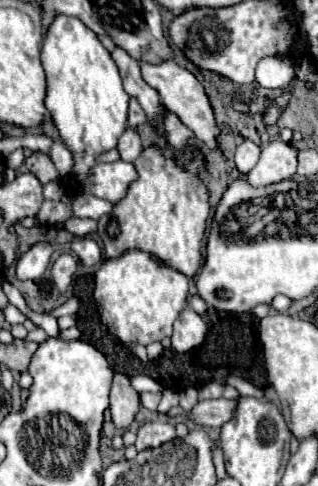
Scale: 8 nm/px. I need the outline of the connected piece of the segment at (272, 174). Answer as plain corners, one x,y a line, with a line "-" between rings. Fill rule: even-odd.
269,142
261,150
261,160
249,172
247,182
253,186
267,186
273,182
287,180
297,170
297,150
289,144

